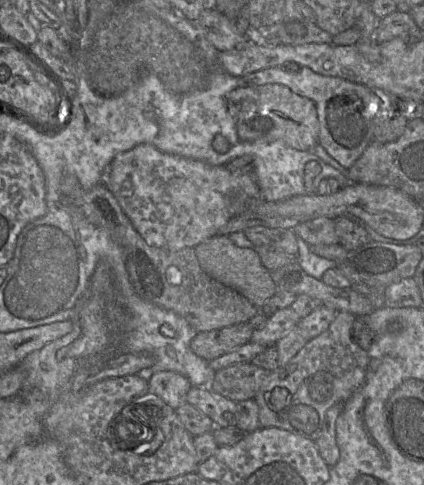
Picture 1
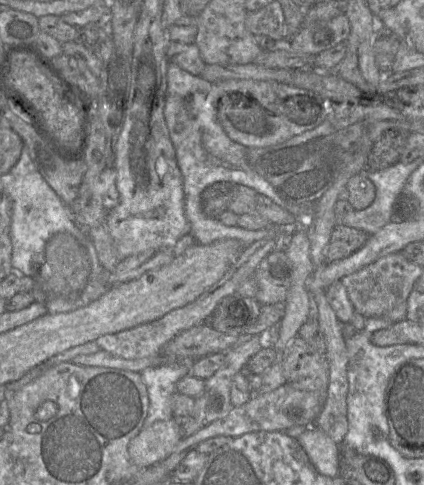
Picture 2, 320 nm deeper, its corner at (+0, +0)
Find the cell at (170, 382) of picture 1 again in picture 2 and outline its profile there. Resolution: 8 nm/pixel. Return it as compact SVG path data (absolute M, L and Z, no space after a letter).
M173 418L153 423L130 441L128 452L140 467L159 463L171 454L183 439L182 426Z

